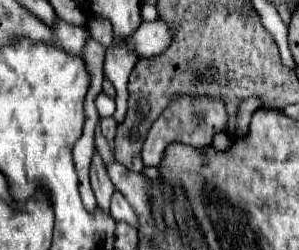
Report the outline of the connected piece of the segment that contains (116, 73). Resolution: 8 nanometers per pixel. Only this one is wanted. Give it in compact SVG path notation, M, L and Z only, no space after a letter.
M112 47L106 51L106 59L104 59L104 73L106 77L112 81L116 91L116 110L113 115L117 124L122 123L126 117L128 110L128 77L130 71L136 65L136 55L126 49L126 47Z

